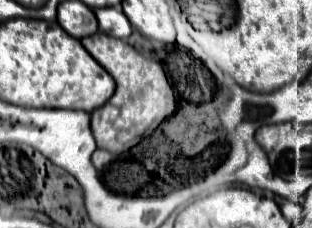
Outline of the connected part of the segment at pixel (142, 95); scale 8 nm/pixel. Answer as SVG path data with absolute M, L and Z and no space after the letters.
M93 34L81 40L85 50L115 78L115 94L97 110L91 112L91 130L97 140L97 148L109 150L113 154L127 152L141 142L143 136L149 136L165 118L169 118L175 108L175 92L161 68L153 58L145 58L133 46L123 40L111 38L107 34Z

